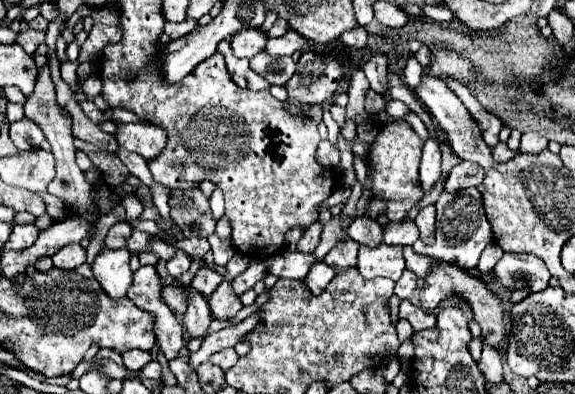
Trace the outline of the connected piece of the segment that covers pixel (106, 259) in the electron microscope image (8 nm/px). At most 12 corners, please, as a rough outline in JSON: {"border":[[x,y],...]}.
{"border":[[102,248],[92,272],[112,300],[128,296],[130,252]]}

